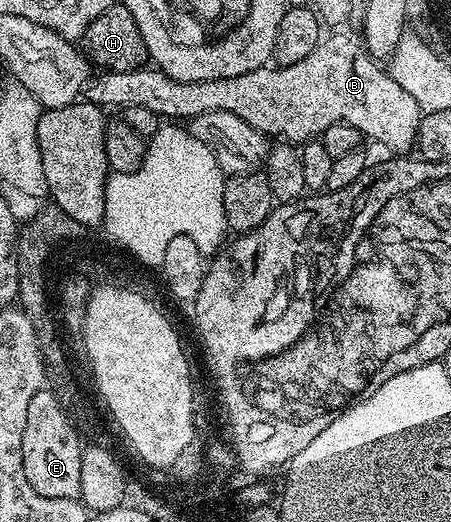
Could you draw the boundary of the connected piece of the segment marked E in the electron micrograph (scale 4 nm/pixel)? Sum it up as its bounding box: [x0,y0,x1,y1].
[24,388,83,498]

